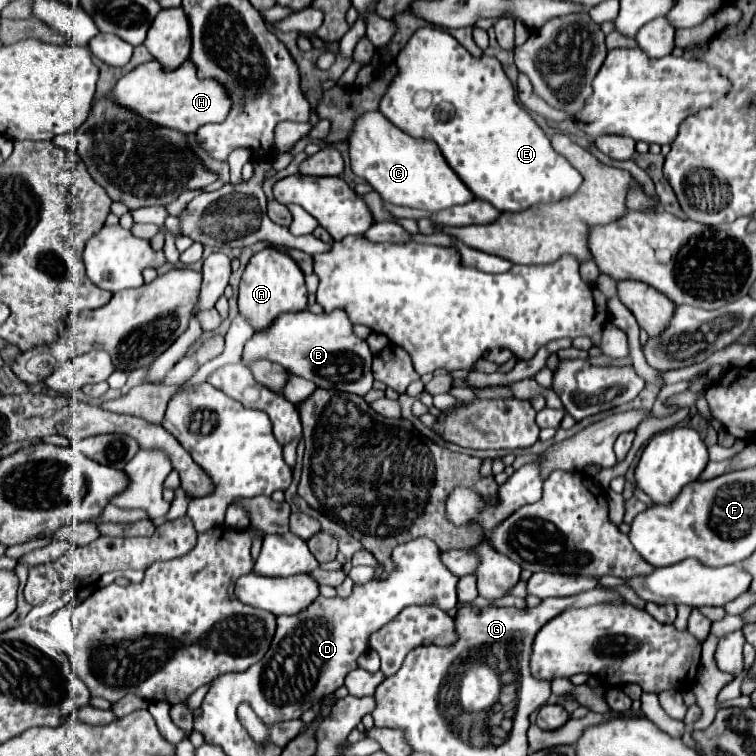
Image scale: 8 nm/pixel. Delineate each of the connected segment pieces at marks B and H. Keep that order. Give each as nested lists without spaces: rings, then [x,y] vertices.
[[[308,309],[300,313],[280,315],[270,329],[254,333],[244,347],[242,363],[248,365],[256,359],[268,359],[280,363],[284,369],[314,381],[324,389],[348,391],[364,397],[372,389],[372,351],[368,343],[354,335],[352,321],[344,309],[334,309],[332,313],[314,315]]]
[[[190,59],[172,71],[164,71],[158,61],[142,63],[116,83],[112,97],[122,107],[136,111],[148,121],[178,129],[182,133],[196,133],[206,123],[222,123],[232,109],[228,91],[216,79],[200,79],[198,69]]]

